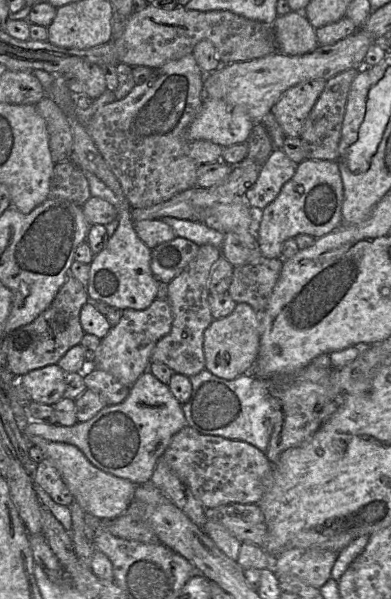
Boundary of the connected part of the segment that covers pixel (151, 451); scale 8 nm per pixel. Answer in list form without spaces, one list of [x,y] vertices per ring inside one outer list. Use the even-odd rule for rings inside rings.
[[[146,371],[132,385],[124,401],[105,406],[91,419],[73,426],[30,421],[25,433],[52,442],[74,445],[98,469],[138,486],[151,483],[158,460],[168,448],[172,437],[186,425],[182,404],[174,397],[168,385]]]

